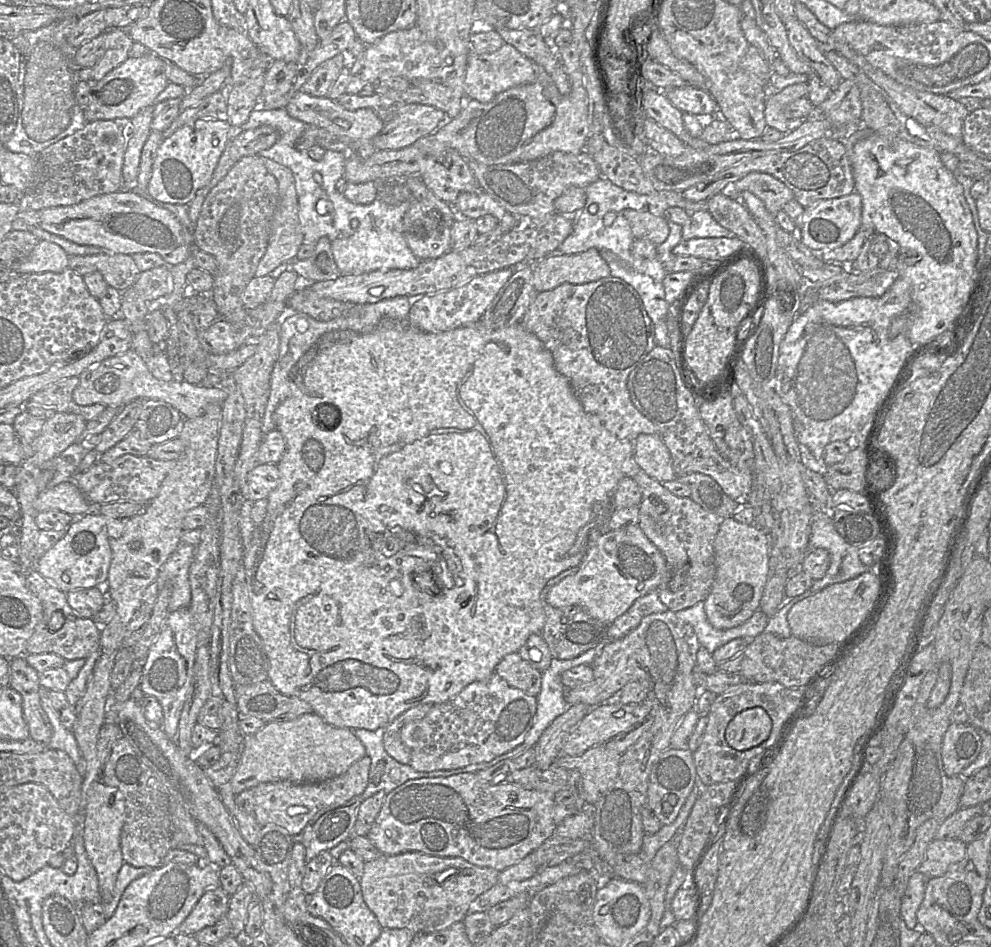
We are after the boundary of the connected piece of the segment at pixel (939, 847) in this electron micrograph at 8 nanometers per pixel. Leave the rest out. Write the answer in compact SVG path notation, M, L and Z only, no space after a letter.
M959 838L951 840L932 840L918 871L927 879L942 876L953 864L963 860L967 853L967 844Z

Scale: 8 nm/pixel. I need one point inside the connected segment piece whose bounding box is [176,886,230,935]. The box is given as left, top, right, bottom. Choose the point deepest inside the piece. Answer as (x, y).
(213, 904)

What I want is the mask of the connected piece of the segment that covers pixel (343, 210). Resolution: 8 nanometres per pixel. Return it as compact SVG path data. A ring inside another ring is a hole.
M262 106L256 107L242 126L234 127L234 135L260 126L271 126L279 132L277 142L271 148L261 151L259 156L271 159L292 171L298 196L298 215L303 232L303 243L316 246L320 238L328 237L334 261L341 275L409 270L420 264L420 259L410 250L402 233L402 221L409 208L408 202L388 205L377 198L368 205L360 205L349 201L336 189L336 183L344 176L348 153L326 150L323 158L316 161L309 157L307 151L296 150L294 147L296 140L310 125L292 118L285 108L269 110ZM316 172L322 177L321 184L318 184L313 177ZM321 199L330 201L331 212L324 215L317 212L316 205Z

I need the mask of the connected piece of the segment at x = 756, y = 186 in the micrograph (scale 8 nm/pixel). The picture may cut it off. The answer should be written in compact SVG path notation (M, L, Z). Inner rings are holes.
M750 172L742 179L729 183L721 193L735 200L740 194L749 191L761 199L766 209L776 215L783 206L794 200L793 192L774 176L763 172Z

